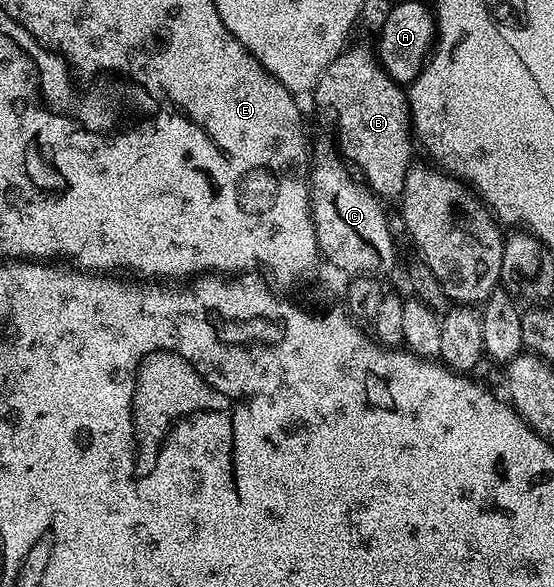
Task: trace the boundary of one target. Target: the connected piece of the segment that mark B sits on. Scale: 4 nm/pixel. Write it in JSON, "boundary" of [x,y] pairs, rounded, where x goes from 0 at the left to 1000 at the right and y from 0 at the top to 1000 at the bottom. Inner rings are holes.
{"boundary":[[[625,80],[597,106],[597,112],[583,119],[572,145],[561,152],[563,164],[608,216],[606,250],[614,264],[650,295],[675,334],[715,342],[747,278],[749,233],[736,162],[726,145],[715,143],[699,128],[688,104],[681,101],[679,87],[671,80]]]}

